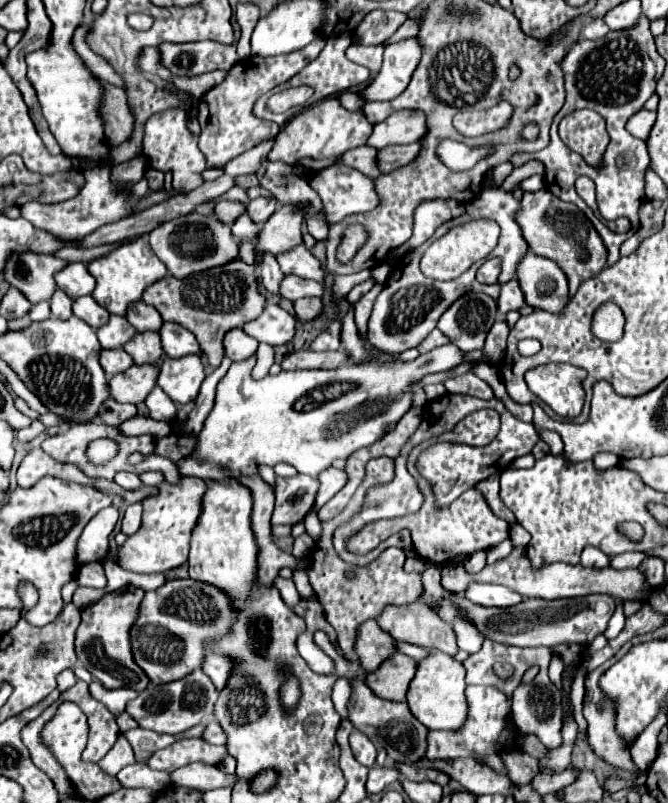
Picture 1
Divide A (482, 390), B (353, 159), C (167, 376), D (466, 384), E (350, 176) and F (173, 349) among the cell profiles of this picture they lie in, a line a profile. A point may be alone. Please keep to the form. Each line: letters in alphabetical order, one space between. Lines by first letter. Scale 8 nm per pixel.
A D
B
C
E
F

